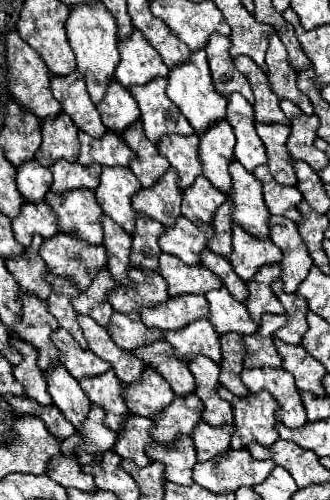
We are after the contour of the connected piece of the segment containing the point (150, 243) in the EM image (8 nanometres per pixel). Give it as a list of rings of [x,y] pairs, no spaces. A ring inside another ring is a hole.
[[[137,213],[137,221],[135,221],[135,231],[131,235],[133,245],[131,245],[131,263],[135,267],[143,267],[143,269],[151,269],[157,271],[157,259],[161,255],[159,249],[159,235],[165,231],[165,227],[153,219],[149,219],[147,215]]]

